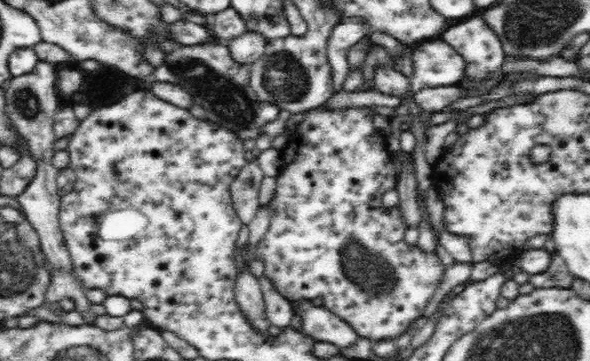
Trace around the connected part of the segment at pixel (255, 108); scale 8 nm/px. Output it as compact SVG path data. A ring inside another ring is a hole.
M213 35L210 41L181 45L169 51L163 64L151 74L151 78L143 78L143 82L179 85L192 96L195 105L205 110L207 119L237 132L239 138L246 141L265 133L265 126L276 120L279 114L278 107L268 106L257 98L250 85L250 70L250 65L235 62L227 43Z

